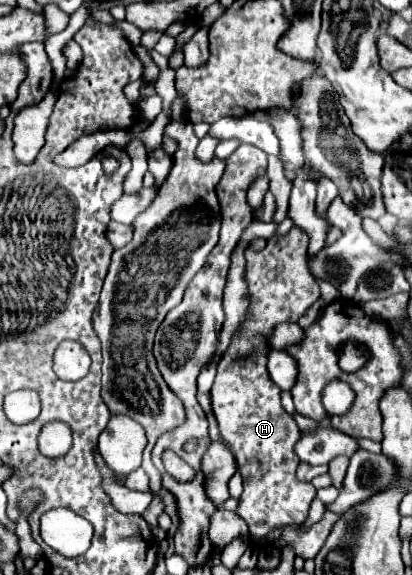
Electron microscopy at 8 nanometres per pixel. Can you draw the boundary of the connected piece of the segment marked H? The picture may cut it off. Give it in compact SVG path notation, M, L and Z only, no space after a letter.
M292 228L284 236L272 236L266 240L266 248L254 252L252 248L246 250L246 282L250 290L250 310L248 320L234 336L230 348L218 362L218 374L212 386L212 410L218 420L220 436L230 446L238 472L244 478L244 492L238 500L236 514L246 520L250 526L250 534L268 534L274 528L286 524L300 524L308 518L308 508L316 496L316 488L310 482L300 482L296 478L296 466L300 460L294 454L294 444L300 438L300 430L294 418L282 408L280 404L280 388L270 380L266 362L268 362L268 336L280 322L296 322L304 312L320 298L318 282L314 282L312 274L308 272L308 236L300 228Z

